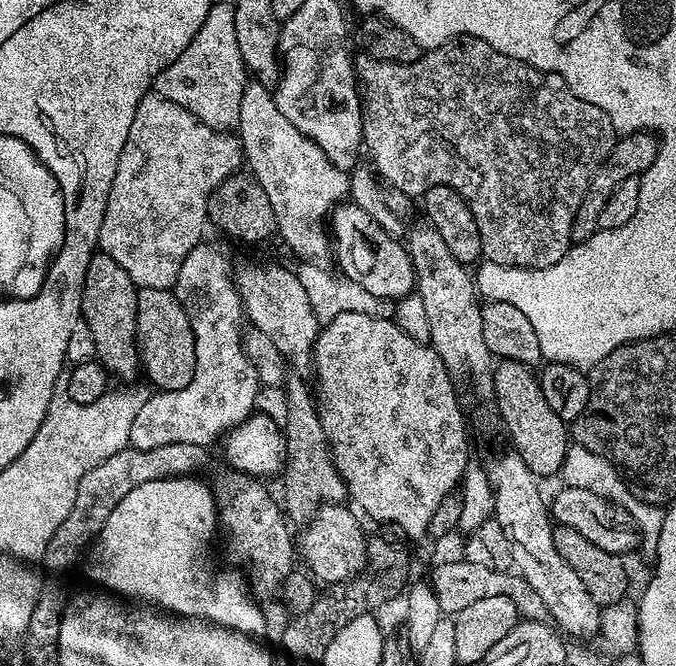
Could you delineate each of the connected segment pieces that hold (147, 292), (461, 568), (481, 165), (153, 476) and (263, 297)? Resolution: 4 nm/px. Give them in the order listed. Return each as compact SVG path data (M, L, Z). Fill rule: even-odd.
M141 288L137 291L136 347L140 350L143 375L148 375L147 383L153 389L169 392L190 386L196 369L194 330L190 330L190 318L178 302L175 291L167 288Z
M463 558L448 560L436 568L436 573L430 579L430 587L435 592L440 611L444 614L455 614L466 610L466 606L480 601L482 598L498 598L505 596L514 602L521 617L525 620L537 619L545 611L545 606L540 595L533 590L524 577L513 574L503 568L491 568L490 566L478 566L478 562L470 562Z
M458 36L455 40L438 46L437 48L429 48L412 64L395 64L394 62L386 62L385 60L376 60L373 56L367 54L361 55L355 61L354 67L358 77L359 87L362 89L362 108L366 113L364 117L364 143L363 147L372 155L371 163L374 165L375 171L389 185L398 187L399 190L405 191L406 194L413 198L423 197L426 190L430 190L430 186L450 186L454 190L458 190L458 194L462 194L462 198L466 198L466 202L470 206L470 210L474 214L474 222L478 222L478 230L484 241L482 242L482 250L484 251L484 260L493 260L495 264L502 266L510 266L511 268L545 268L546 266L554 266L554 262L558 262L572 247L574 241L572 238L572 227L574 226L574 218L578 214L578 206L582 206L582 198L586 194L586 190L590 186L590 178L598 170L598 166L610 154L610 150L616 144L618 133L616 128L610 122L610 118L606 114L606 110L598 110L598 106L594 106L590 102L586 102L582 98L578 98L570 90L570 86L566 86L566 82L558 74L553 72L543 72L534 66L530 66L526 62L522 62L518 58L510 58L506 54L502 54L498 50L494 50L494 46L490 46L490 42L482 42L482 38L474 38L473 36Z
M170 442L170 446L154 446L154 450L138 450L126 447L118 454L110 454L106 462L98 462L94 470L78 482L78 494L74 494L74 506L70 514L58 526L54 538L50 538L50 546L46 546L43 567L52 572L64 572L80 556L80 548L87 549L99 536L102 526L106 526L106 518L110 518L114 506L134 490L134 486L142 486L142 482L165 480L167 476L187 476L199 473L199 468L208 460L209 449L203 444L190 442Z
M248 264L245 268L235 269L234 279L247 323L255 331L266 334L266 338L278 346L295 375L311 377L314 372L312 351L322 325L310 306L310 297L307 296L306 286L302 286L299 275L280 264L268 264L265 268L260 264Z

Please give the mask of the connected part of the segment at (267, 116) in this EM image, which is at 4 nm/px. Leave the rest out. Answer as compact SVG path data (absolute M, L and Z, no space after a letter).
M250 82L242 90L242 106L238 106L238 139L241 148L244 149L244 158L251 175L255 176L256 181L262 186L262 190L266 190L266 198L270 198L270 206L274 210L274 218L276 219L276 231L279 239L284 239L284 244L296 256L308 260L304 262L324 262L330 256L330 232L326 227L326 221L329 219L330 213L348 196L348 177L349 173L343 168L334 166L334 162L330 162L330 158L326 158L326 154L322 154L322 150L312 141L306 134L302 134L302 130L298 130L298 126L294 126L287 118L282 115L282 110L278 110L275 95L270 91L269 85L257 84Z

